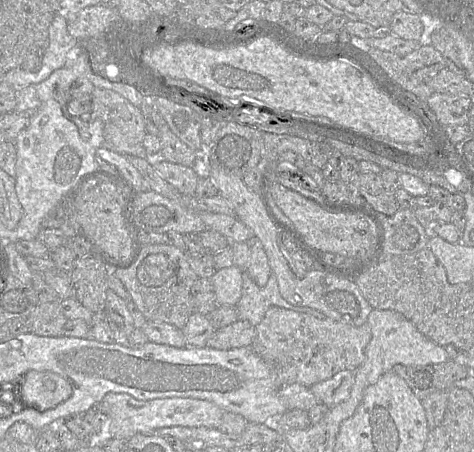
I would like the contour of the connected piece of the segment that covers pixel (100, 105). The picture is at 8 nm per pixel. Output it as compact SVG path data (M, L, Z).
M97 87L93 89L90 100L90 116L91 119L103 121L103 143L101 147L124 155L146 157L143 138L147 131L139 108L112 90Z

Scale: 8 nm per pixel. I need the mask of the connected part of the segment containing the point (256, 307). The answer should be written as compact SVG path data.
M242 272L242 294L236 305L238 320L248 321L256 327L263 320L266 311L272 306L305 313L318 319L325 317L318 310L295 306L284 300L279 292L275 274L271 273L267 284L264 287L259 287L247 272Z

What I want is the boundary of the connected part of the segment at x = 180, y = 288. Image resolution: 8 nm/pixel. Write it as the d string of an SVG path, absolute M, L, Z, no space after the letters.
M142 245L135 262L128 268L115 270L114 274L147 321L164 322L182 330L194 313L191 287L198 276L189 264L187 252L174 245Z

